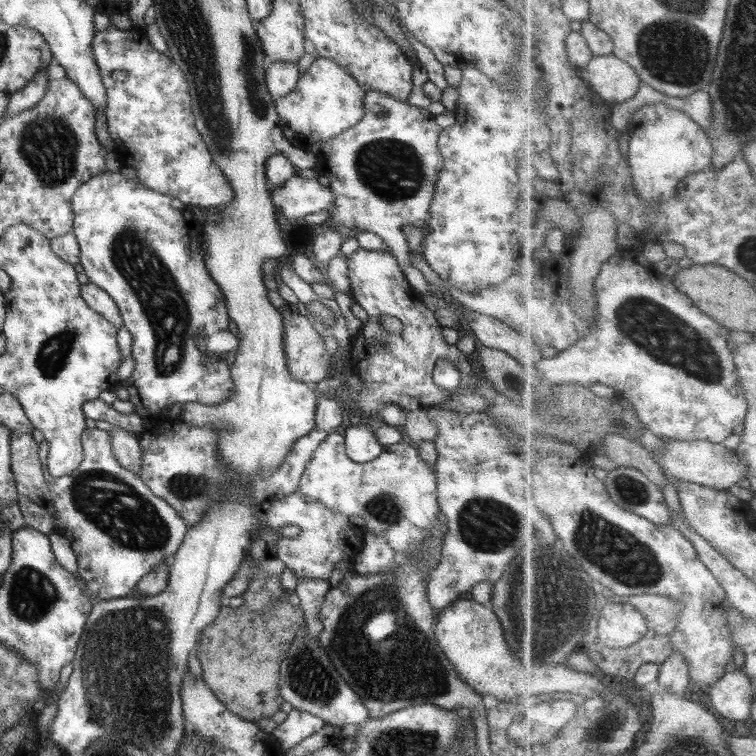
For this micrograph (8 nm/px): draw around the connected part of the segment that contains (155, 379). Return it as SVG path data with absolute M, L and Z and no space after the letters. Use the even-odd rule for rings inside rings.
M106 168L101 174L92 176L88 182L82 184L74 194L71 200L71 208L74 212L73 230L76 239L78 239L78 245L80 245L79 262L84 268L84 274L88 276L89 283L96 284L96 287L102 288L114 301L116 305L120 307L120 315L122 315L122 326L126 327L130 333L132 333L132 350L131 355L135 362L132 375L126 381L126 387L130 394L130 402L136 406L135 413L148 420L151 416L158 417L162 414L162 410L166 411L166 408L174 406L174 404L193 403L200 405L218 405L218 403L224 401L224 399L232 395L232 382L231 373L229 372L229 361L227 358L224 362L215 362L214 360L208 361L208 352L200 350L200 344L196 340L206 340L208 336L216 334L216 332L222 332L222 330L228 330L228 308L226 308L226 300L220 291L220 288L214 283L206 268L206 262L204 262L204 252L200 248L200 237L203 233L204 222L195 217L193 209L189 204L172 198L172 196L166 196L164 194L153 192L150 188L144 187L137 178L128 178L122 174L121 169L116 172L110 172Z

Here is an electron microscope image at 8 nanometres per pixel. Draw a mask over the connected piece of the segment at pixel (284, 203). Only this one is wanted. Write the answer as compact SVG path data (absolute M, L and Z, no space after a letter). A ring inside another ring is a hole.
M299 174L286 181L280 189L269 186L269 192L275 210L291 222L301 222L309 214L330 214L335 208L335 195L329 186L322 186L318 179L301 178Z

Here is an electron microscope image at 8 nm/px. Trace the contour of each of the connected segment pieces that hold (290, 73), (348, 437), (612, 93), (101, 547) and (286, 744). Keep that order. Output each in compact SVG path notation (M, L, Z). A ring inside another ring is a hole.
M267 62L266 69L266 87L276 100L294 90L300 78L298 71L298 62L294 63L272 63Z
M374 422L341 428L341 432L345 439L344 446L348 458L358 464L374 460L386 449L386 446L380 444L376 439Z
M615 54L595 56L584 73L597 99L611 105L632 100L642 88L640 73Z
M87 428L82 433L83 459L70 476L56 478L47 469L49 444L39 443L39 459L44 468L44 478L50 486L50 508L54 510L58 534L68 537L71 547L77 553L79 574L88 590L100 599L124 598L136 589L140 578L152 572L158 564L172 558L184 540L189 524L165 500L156 496L148 485L132 471L126 470L116 460L112 450L112 432Z
M293 709L288 716L274 728L272 735L283 752L302 742L304 738L320 732L327 724L312 713Z

